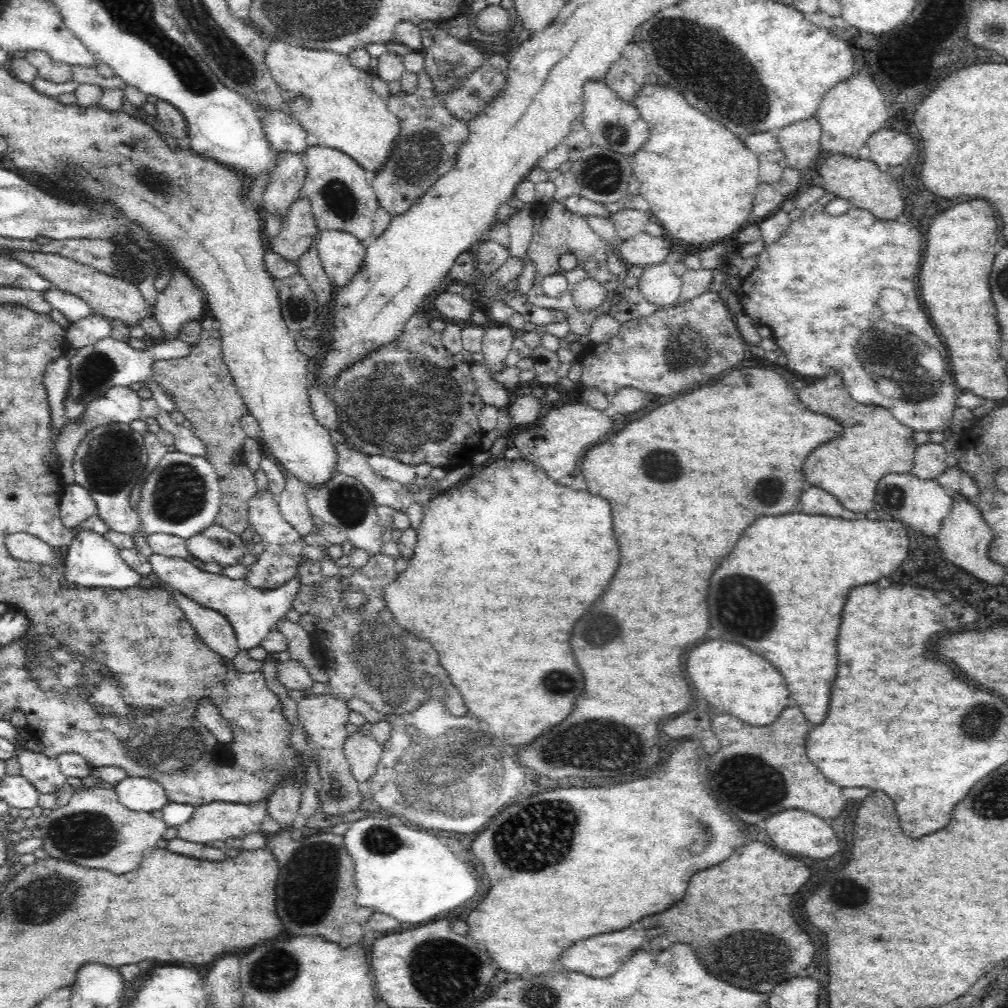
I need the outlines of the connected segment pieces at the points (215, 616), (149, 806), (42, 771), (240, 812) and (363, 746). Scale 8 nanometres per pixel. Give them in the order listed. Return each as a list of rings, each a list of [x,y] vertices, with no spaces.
[[[174,590],[174,598],[182,611],[210,650],[215,652],[221,664],[227,664],[239,651],[236,633],[228,617],[222,612],[202,606]]]
[[[127,776],[106,787],[112,789],[120,804],[133,812],[160,811],[168,802],[162,787],[148,778]]]
[[[26,748],[19,750],[21,776],[26,779],[38,795],[56,794],[66,786],[67,777],[60,771],[56,759],[30,753]]]
[[[268,796],[250,802],[213,800],[198,807],[186,824],[177,827],[177,836],[198,844],[211,844],[214,840],[226,840],[230,837],[242,839],[248,834],[262,831],[264,818],[269,813],[269,805]]]
[[[369,733],[351,734],[345,747],[345,756],[351,769],[351,774],[360,783],[370,784],[378,771],[378,764],[383,754],[382,747],[378,746]]]

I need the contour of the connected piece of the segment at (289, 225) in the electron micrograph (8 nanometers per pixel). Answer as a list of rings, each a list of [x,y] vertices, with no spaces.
[[[305,198],[294,202],[290,214],[281,222],[279,233],[271,242],[273,250],[282,260],[297,265],[300,255],[308,248],[311,236],[319,231]]]

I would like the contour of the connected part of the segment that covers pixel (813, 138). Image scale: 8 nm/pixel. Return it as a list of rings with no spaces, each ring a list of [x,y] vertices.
[[[815,118],[806,122],[792,124],[777,134],[780,148],[784,151],[788,167],[794,170],[802,170],[810,166],[818,156],[821,126]]]

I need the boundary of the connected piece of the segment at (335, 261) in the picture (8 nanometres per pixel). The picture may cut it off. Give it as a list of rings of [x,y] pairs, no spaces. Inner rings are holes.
[[[321,231],[318,240],[318,254],[328,281],[342,287],[350,283],[365,253],[365,245],[360,244],[351,234],[340,231]]]

